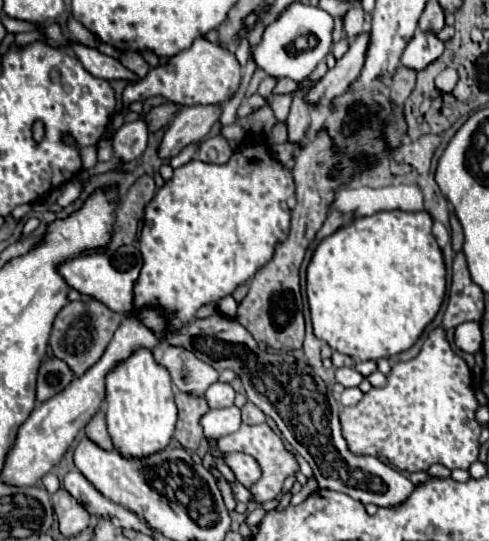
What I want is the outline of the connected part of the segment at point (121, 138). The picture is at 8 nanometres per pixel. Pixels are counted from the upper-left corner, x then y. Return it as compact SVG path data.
M143 119L123 123L123 127L113 137L115 157L119 157L123 161L137 159L147 147L147 133L149 133L147 123Z

